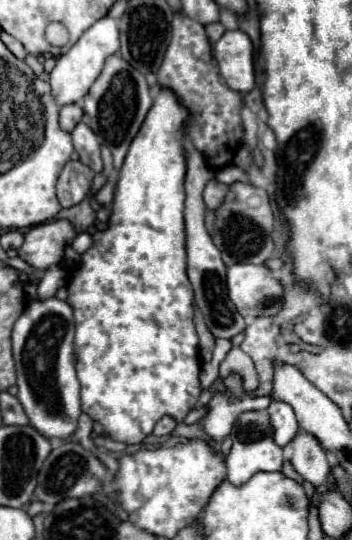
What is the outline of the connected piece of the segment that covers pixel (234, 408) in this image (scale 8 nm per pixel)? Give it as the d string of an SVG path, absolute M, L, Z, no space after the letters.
M235 372L221 378L221 382L225 384L225 392L213 394L207 404L207 414L201 418L203 432L215 442L223 442L229 436L239 414L265 410L271 404L269 396L249 396L249 392L243 388L241 376Z

